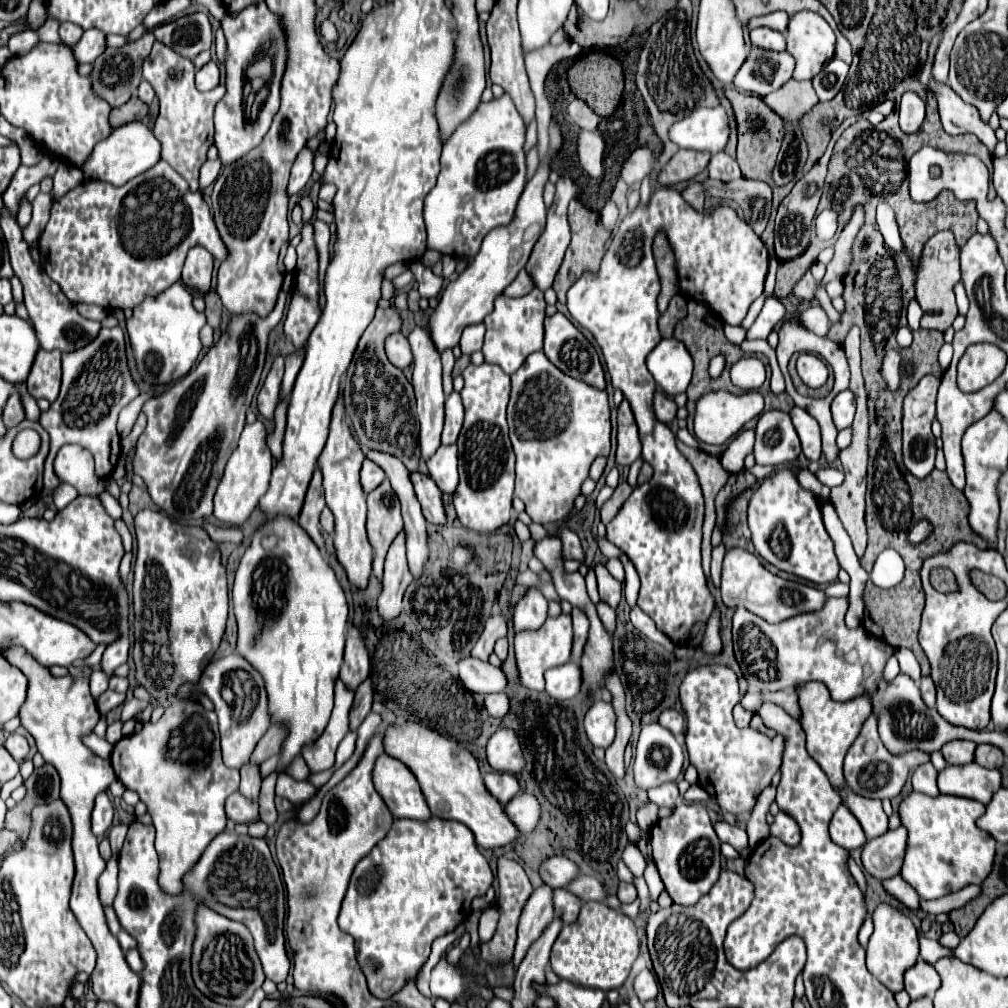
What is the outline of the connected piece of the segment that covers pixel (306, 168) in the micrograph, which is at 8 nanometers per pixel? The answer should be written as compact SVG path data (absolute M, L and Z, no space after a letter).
M304 146L292 166L292 174L290 174L290 184L288 184L288 194L296 194L298 190L302 190L306 186L306 182L310 180L314 172L314 150L310 150L308 146Z

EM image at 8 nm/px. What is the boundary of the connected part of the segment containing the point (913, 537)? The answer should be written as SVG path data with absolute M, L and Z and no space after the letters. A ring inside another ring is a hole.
M922 520L922 522L918 522L918 524L912 528L912 532L910 532L910 542L912 542L912 544L922 542L930 532L932 532L932 526L930 526L926 520Z

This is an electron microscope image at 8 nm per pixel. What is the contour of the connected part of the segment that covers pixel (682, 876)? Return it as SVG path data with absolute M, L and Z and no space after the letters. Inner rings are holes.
M700 802L680 804L668 818L662 818L652 828L654 862L660 878L676 904L696 904L718 880L720 874L720 840L712 828L710 816ZM694 840L710 842L694 842Z

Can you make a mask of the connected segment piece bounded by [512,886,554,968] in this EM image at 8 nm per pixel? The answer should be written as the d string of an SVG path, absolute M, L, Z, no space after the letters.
M540 886L532 892L530 900L524 906L520 924L518 924L518 942L514 950L514 968L518 968L518 962L526 956L526 950L532 946L534 938L546 930L550 924L550 918L554 918L554 908L552 908L552 888Z

